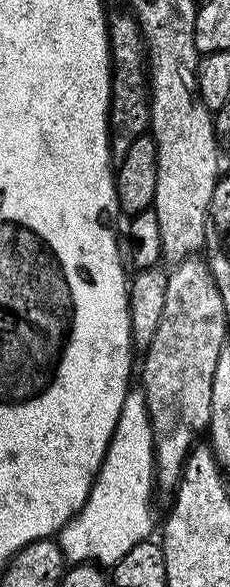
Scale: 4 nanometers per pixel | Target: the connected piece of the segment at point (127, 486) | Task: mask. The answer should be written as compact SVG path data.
M130 391L119 411L101 470L97 473L88 499L78 513L61 528L61 553L69 563L96 563L111 567L135 543L146 540L153 529L153 509L149 500L155 494L155 462L153 459L153 432L145 394Z

